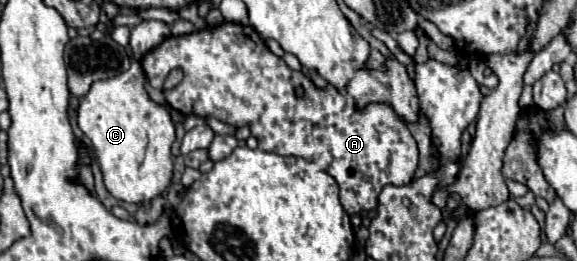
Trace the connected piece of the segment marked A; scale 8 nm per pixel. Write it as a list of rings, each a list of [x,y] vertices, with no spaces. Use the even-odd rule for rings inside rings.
[[[222,23],[218,27],[208,27],[204,31],[198,31],[198,33],[190,33],[190,35],[184,35],[184,37],[168,37],[166,41],[162,41],[162,45],[158,45],[156,49],[152,49],[146,57],[142,57],[142,69],[148,77],[148,81],[152,83],[152,87],[156,89],[162,89],[162,83],[166,79],[166,75],[172,71],[172,69],[182,69],[184,73],[184,79],[178,87],[170,89],[170,91],[164,91],[166,95],[166,101],[172,109],[184,113],[184,115],[198,115],[198,117],[216,117],[232,127],[250,127],[252,135],[258,139],[258,147],[262,151],[272,151],[272,153],[278,153],[278,155],[294,155],[294,157],[302,157],[302,159],[308,159],[308,161],[314,161],[322,171],[326,171],[328,175],[332,175],[340,187],[340,201],[342,201],[342,207],[346,209],[346,213],[360,213],[362,209],[370,211],[378,205],[378,195],[382,191],[382,187],[386,185],[408,185],[414,177],[414,171],[416,171],[416,163],[418,163],[418,149],[416,149],[416,141],[414,137],[410,135],[406,123],[402,123],[396,113],[388,107],[388,105],[368,105],[364,111],[358,111],[354,109],[354,103],[350,101],[350,97],[346,95],[340,95],[332,85],[328,85],[326,89],[318,89],[310,79],[306,79],[300,71],[292,71],[284,59],[276,57],[264,43],[264,39],[250,27],[250,25],[238,25],[238,23]],[[296,87],[302,87],[304,89],[304,95],[296,95]]]

